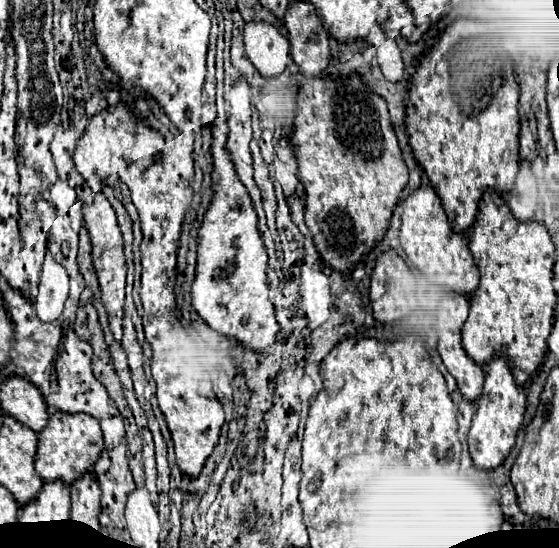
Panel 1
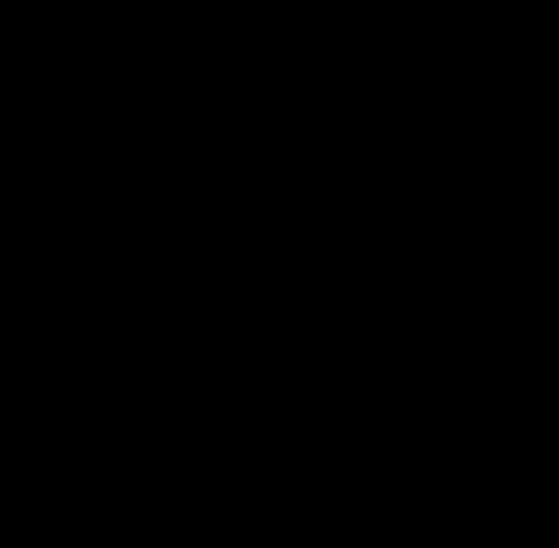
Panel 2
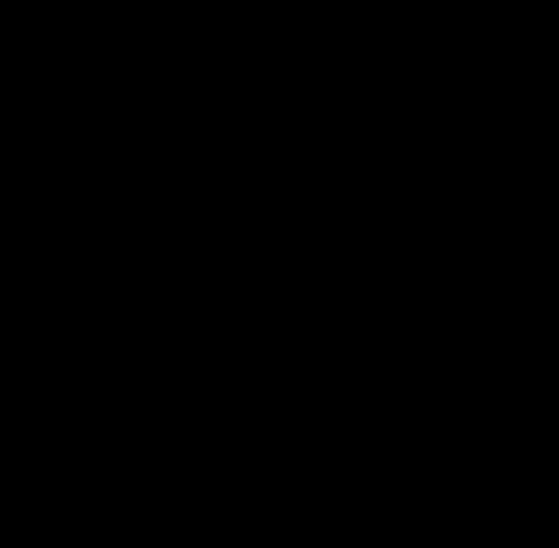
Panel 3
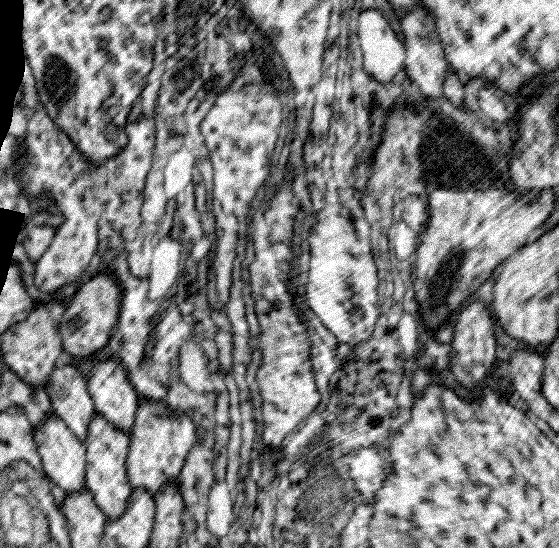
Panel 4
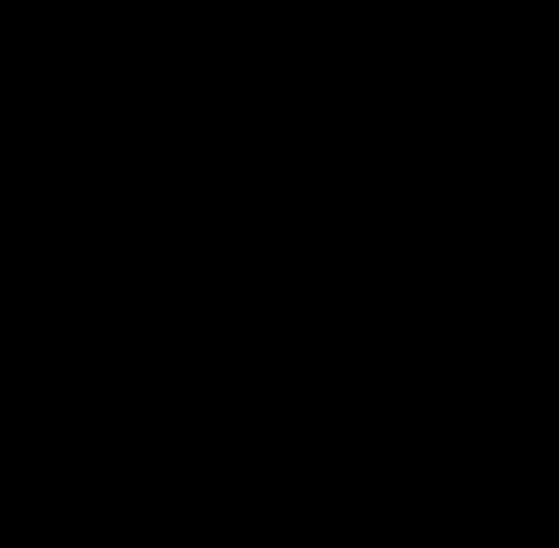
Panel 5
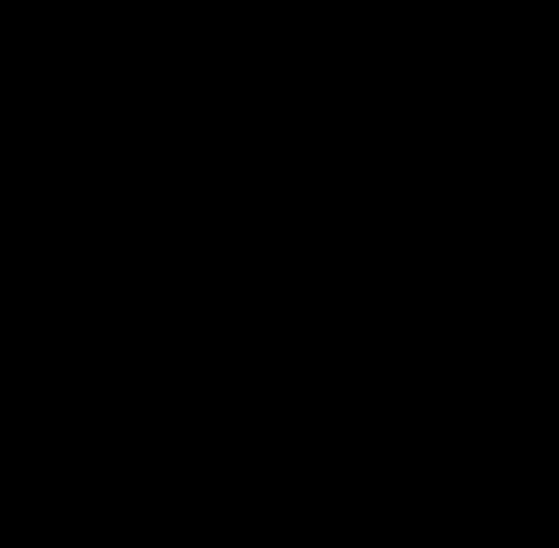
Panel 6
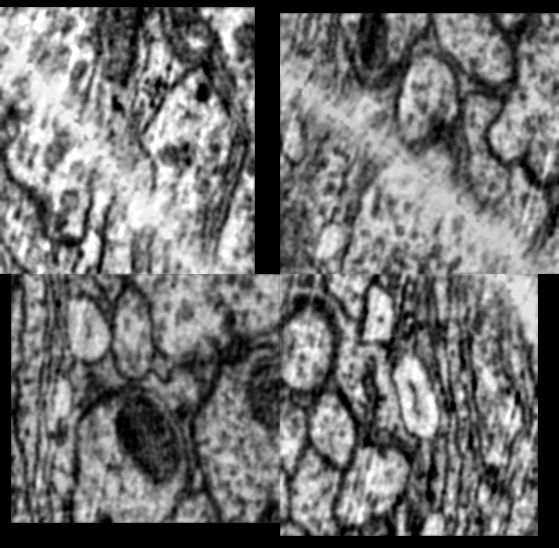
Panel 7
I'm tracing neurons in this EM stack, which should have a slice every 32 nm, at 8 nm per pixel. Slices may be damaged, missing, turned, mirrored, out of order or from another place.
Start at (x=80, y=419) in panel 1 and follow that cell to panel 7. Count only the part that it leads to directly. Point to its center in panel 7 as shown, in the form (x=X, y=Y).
(x=375, y=483)

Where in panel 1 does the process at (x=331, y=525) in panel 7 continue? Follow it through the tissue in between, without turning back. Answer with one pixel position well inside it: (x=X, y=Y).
(x=12, y=465)

